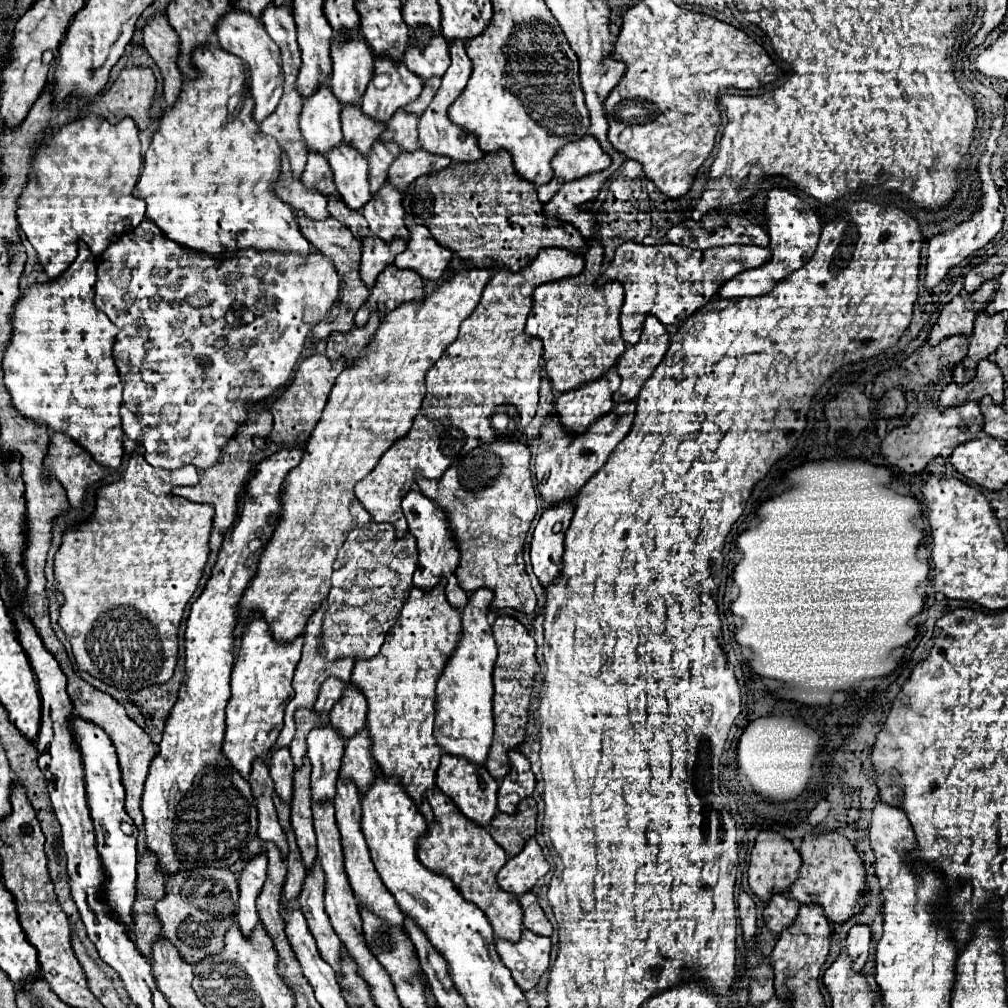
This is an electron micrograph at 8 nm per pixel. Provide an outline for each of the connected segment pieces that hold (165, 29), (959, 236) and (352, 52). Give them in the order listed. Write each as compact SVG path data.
M156 15L146 23L142 33L142 43L164 77L164 99L168 107L174 107L184 83L178 71L178 35L164 15Z
M984 153L980 163L978 163L978 175L980 175L980 183L982 183L982 189L980 189L980 207L970 215L970 219L934 235L930 239L930 247L928 247L928 265L926 265L926 287L934 287L936 283L940 283L946 275L946 271L952 267L952 265L958 265L964 257L972 255L974 251L978 251L980 247L984 247L988 241L992 241L998 231L1002 229L1002 219L1004 219L1004 205L1000 201L1000 195L998 195L998 189L994 187L994 181L990 177L990 153Z
M336 35L332 41L330 89L342 105L360 105L362 95L374 77L374 55L362 35L346 39Z

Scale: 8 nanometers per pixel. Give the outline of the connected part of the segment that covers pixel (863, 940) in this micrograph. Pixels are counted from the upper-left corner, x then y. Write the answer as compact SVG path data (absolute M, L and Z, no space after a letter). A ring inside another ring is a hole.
M856 923L846 937L846 953L852 957L856 971L860 971L868 959L870 939L872 939L870 927L862 925L862 923Z

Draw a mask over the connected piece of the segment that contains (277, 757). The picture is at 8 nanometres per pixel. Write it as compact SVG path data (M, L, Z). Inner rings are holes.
M278 749L272 753L272 763L270 763L270 775L276 783L276 793L282 803L290 805L292 793L294 793L294 763L290 759L290 751Z

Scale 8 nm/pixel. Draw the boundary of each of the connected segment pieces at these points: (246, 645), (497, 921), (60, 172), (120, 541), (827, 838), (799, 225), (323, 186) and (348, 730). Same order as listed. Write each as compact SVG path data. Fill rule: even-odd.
M258 615L248 621L248 627L242 633L238 659L232 667L232 695L226 705L226 735L222 753L246 781L254 759L266 755L274 747L284 727L284 709L294 697L292 675L298 665L300 651L302 637L292 643L276 643L266 621Z
M438 787L428 791L428 799L434 811L434 823L428 827L428 833L418 845L418 859L430 871L450 877L462 897L484 911L498 939L518 941L522 933L522 907L516 895L506 893L496 883L496 873L508 861L506 851L498 847L484 827L466 819Z
M98 115L74 123L56 125L52 137L36 151L30 181L18 199L18 223L50 279L70 267L78 253L82 233L94 255L100 255L128 227L138 227L146 215L146 203L132 195L140 177L140 139L134 119L116 125ZM126 219L126 227L120 223Z
M138 445L132 451L132 457L128 461L128 467L126 467L122 479L112 483L112 485L104 485L98 491L96 511L94 511L92 521L80 525L78 529L70 529L70 531L64 533L62 545L60 545L60 549L56 551L56 557L54 557L54 579L58 583L58 591L64 595L64 605L60 609L58 625L62 627L68 641L72 643L72 653L76 657L78 669L90 673L92 677L96 677L100 681L104 681L106 685L112 685L116 689L126 689L126 691L140 691L144 687L158 685L158 681L166 683L174 675L174 667L176 667L176 659L178 659L178 627L180 627L180 621L182 621L182 615L184 615L184 607L190 601L192 593L196 591L198 581L202 577L202 569L208 561L208 537L210 537L210 531L212 531L214 507L198 505L198 503L190 503L186 499L174 497L172 489L176 485L196 485L198 479L200 477L198 477L198 471L196 471L194 465L186 465L186 467L174 469L174 471L154 469L150 463L146 463L144 451Z
M840 831L808 833L802 839L800 855L804 859L804 865L798 879L790 885L792 899L800 901L802 905L804 903L822 905L830 923L844 923L866 905L866 899L862 897L866 873L862 867L862 859L856 847L848 841L848 837L844 837Z
M772 187L764 199L764 219L766 219L766 231L770 235L770 251L772 259L764 263L762 267L738 273L734 279L730 279L726 285L720 289L720 297L724 299L734 299L734 297L756 297L764 295L774 287L778 279L784 279L792 271L800 269L812 255L820 237L820 221L814 211L806 209L802 199L790 193L784 187Z
M308 153L308 163L306 163L306 169L302 175L302 183L310 189L320 191L324 197L332 197L336 193L334 185L332 185L334 181L332 181L332 171L328 165L328 159L322 155Z
M348 685L340 703L336 703L330 711L330 727L344 739L350 739L366 729L366 699L356 687Z

